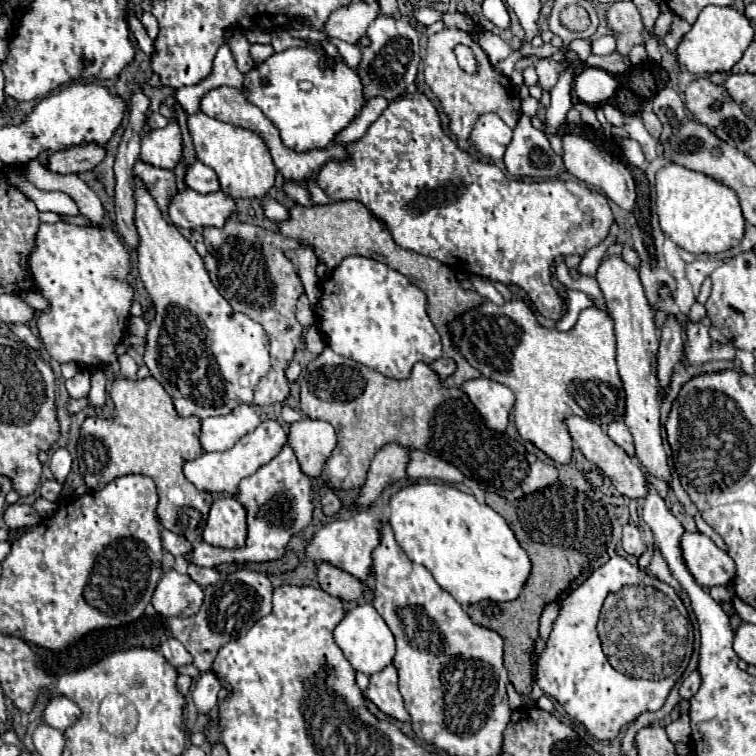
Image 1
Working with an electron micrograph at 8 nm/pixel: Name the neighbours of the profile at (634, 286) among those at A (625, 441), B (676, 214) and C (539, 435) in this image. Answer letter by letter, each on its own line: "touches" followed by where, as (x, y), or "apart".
A: touches (632, 437)
B: apart
C: touches (616, 364)

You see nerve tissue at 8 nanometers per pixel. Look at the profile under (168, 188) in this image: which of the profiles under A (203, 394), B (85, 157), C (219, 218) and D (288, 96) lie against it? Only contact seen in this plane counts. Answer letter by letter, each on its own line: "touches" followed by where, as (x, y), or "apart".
A: touches (150, 193)
B: apart
C: touches (170, 201)
D: apart

